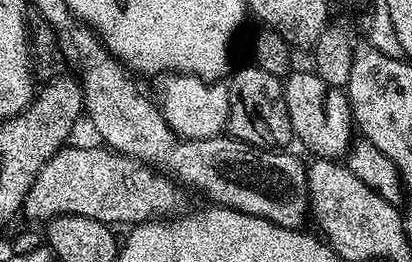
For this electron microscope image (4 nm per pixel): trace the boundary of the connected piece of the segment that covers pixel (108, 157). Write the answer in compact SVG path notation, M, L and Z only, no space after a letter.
M96 146L60 147L38 172L22 207L23 217L41 224L60 215L84 216L107 224L171 220L185 213L185 187L136 158Z

